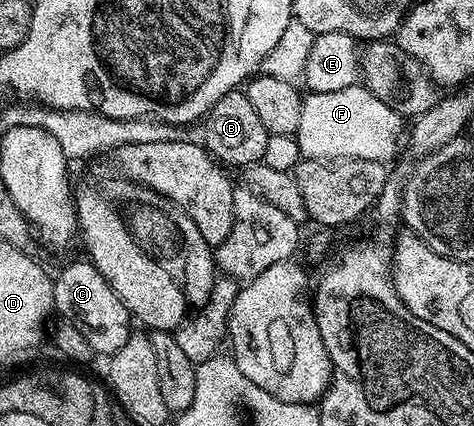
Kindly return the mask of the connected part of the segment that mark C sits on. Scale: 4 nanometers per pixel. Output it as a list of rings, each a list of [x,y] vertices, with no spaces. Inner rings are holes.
[[[89,259],[75,261],[60,271],[54,278],[55,304],[54,308],[62,320],[73,323],[85,339],[89,339],[92,354],[104,353],[104,358],[110,359],[114,353],[121,351],[125,339],[133,332],[131,312],[121,303],[117,291],[109,287],[105,275],[97,271],[97,267]]]

